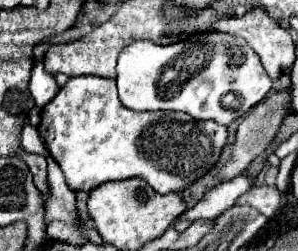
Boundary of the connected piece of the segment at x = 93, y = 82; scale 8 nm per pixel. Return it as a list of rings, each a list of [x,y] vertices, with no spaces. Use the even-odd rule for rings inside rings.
[[[98,76],[70,78],[66,86],[60,88],[60,92],[54,96],[54,100],[44,106],[38,130],[50,150],[50,156],[60,164],[60,168],[64,168],[66,182],[74,192],[90,192],[104,182],[134,176],[144,178],[160,194],[182,192],[216,166],[228,140],[226,126],[220,126],[212,120],[194,120],[182,112],[134,112],[124,108],[114,80]]]

